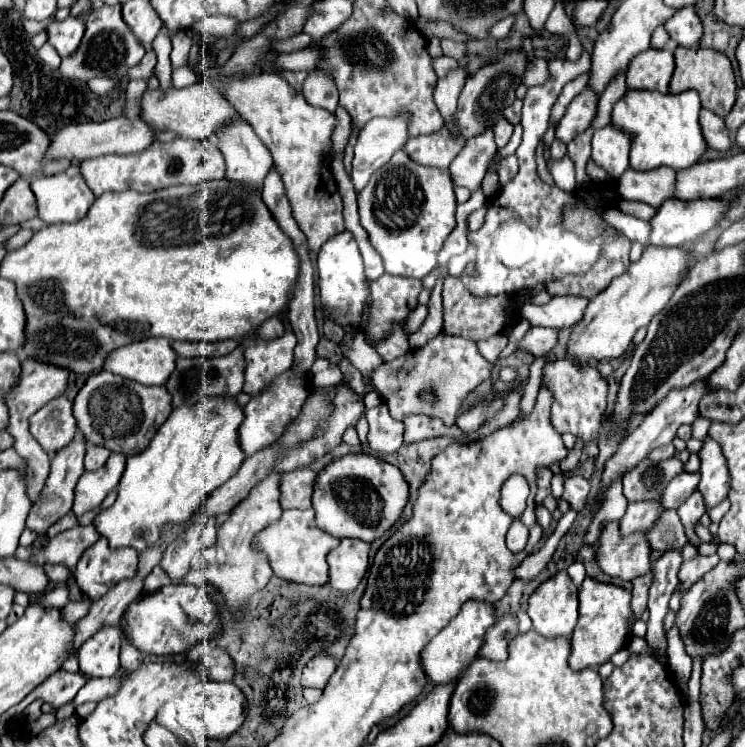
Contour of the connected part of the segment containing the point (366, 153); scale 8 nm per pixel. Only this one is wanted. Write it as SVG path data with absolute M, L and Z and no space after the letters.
M403 116L375 118L365 124L363 132L357 136L351 170L351 180L357 192L367 184L375 170L387 164L387 160L403 148L407 138L407 118Z

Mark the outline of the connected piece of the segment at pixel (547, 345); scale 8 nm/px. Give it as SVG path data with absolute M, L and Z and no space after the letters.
M529 328L523 340L517 344L517 350L529 352L533 356L543 356L557 342L557 330L553 328Z

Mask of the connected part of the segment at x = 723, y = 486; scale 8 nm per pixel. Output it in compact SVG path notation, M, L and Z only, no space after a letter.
M705 436L703 448L699 450L699 460L701 460L701 482L699 490L703 492L707 508L719 504L723 498L727 498L729 492L729 470L727 470L727 460L723 456L721 446Z

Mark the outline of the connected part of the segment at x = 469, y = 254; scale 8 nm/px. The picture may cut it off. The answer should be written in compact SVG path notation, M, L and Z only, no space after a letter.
M467 248L467 252L461 255L452 257L447 265L448 273L450 276L459 277L462 273L469 260L475 260L475 248Z

